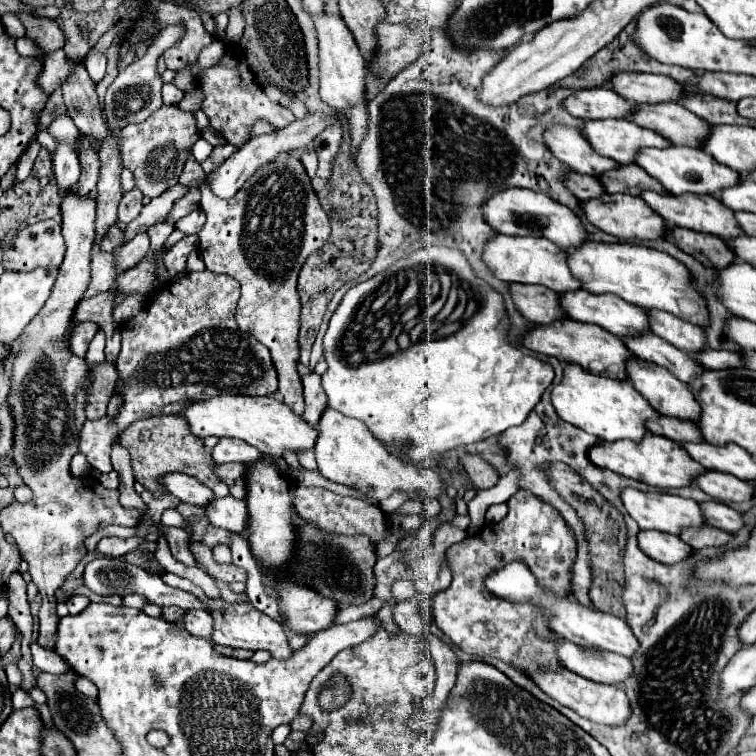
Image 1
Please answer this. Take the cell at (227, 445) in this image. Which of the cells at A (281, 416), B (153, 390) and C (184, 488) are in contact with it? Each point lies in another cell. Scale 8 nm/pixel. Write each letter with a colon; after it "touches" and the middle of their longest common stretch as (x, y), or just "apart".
A: touches (244, 441)
B: apart
C: apart

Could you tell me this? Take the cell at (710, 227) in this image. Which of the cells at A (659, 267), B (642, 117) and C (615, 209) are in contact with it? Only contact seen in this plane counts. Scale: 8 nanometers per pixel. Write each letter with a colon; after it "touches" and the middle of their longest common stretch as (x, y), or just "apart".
A: apart
B: apart
C: touches (654, 210)

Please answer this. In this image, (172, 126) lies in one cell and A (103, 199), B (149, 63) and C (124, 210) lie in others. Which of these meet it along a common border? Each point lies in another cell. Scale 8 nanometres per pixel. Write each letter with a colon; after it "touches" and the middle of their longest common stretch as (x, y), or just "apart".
A: touches (116, 151)
B: touches (141, 121)
C: touches (139, 189)

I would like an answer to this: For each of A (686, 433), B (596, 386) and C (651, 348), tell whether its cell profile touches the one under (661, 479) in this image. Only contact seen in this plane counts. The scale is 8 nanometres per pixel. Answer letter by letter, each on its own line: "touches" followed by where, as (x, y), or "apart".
A: touches (663, 436)
B: touches (625, 438)
C: apart

